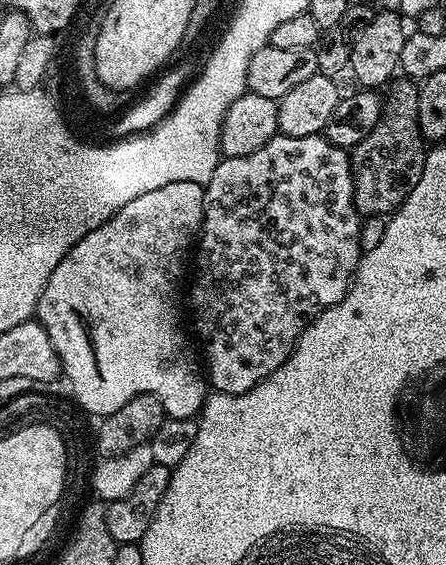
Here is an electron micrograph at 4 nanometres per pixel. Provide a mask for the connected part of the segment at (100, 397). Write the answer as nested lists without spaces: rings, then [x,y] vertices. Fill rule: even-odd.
[[[172,181],[172,185],[143,193],[128,201],[104,225],[88,232],[52,269],[52,277],[40,293],[36,319],[52,337],[62,362],[62,375],[74,390],[73,402],[88,414],[111,415],[138,395],[156,396],[171,419],[194,419],[201,412],[208,383],[199,360],[194,360],[174,298],[186,275],[186,258],[191,258],[202,229],[205,196],[205,186],[196,181]]]

